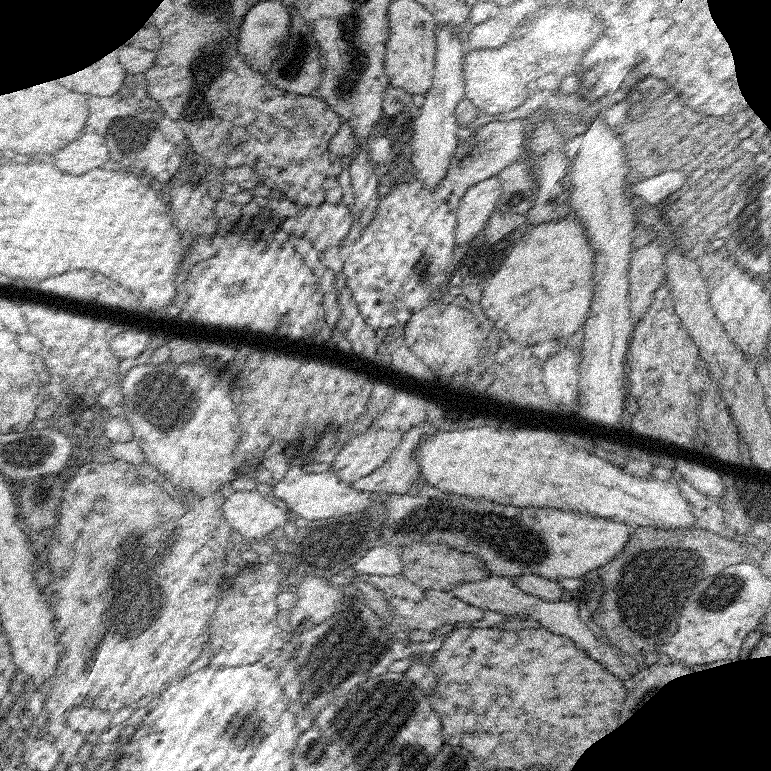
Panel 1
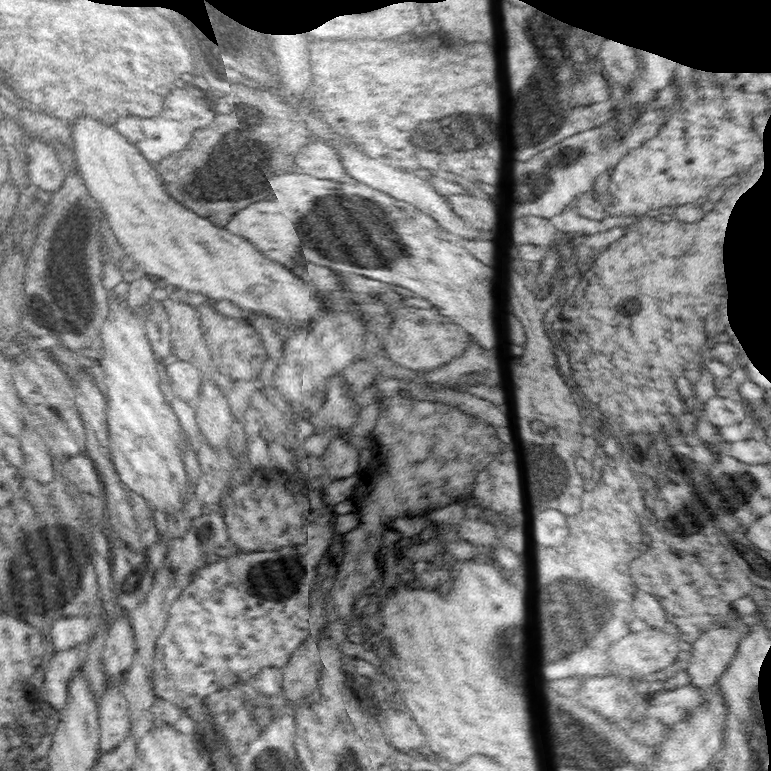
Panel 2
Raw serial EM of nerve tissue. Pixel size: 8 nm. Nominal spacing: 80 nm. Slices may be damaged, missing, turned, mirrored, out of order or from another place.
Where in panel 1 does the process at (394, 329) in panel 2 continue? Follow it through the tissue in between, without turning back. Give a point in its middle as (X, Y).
(361, 454)

